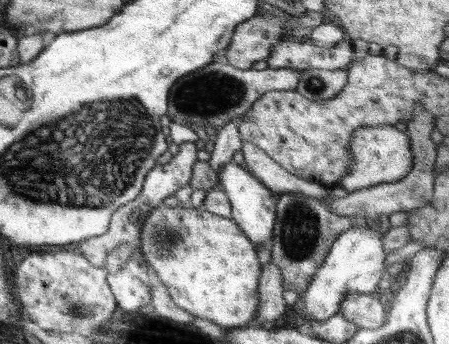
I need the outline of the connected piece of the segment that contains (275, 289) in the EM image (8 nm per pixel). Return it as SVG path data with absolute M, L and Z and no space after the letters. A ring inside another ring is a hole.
M269 262L260 270L260 278L258 281L259 303L257 303L257 313L253 317L252 326L259 328L262 322L277 321L287 311L287 304L283 298L283 288L281 286L281 272L279 268Z

